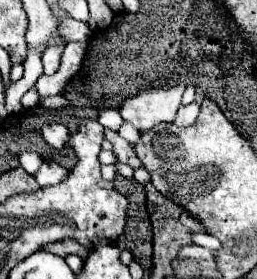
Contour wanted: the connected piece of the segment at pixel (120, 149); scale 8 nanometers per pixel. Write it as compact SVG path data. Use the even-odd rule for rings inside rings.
M105 130L105 138L113 144L113 152L115 152L115 156L117 156L119 162L123 162L123 164L127 164L131 168L139 168L141 166L141 160L135 156L133 146L129 146L117 132Z

